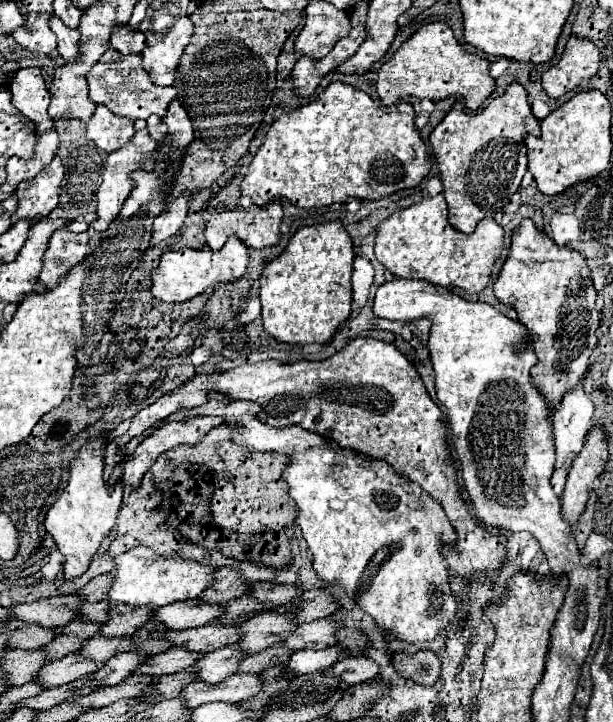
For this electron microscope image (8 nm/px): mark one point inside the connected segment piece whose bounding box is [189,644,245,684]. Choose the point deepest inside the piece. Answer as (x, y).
(213, 667)

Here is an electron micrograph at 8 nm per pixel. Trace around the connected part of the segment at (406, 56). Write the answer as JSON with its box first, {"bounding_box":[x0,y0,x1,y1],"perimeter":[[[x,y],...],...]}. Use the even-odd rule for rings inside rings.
{"bounding_box":[377,22,495,110],"perimeter":[[[445,22],[421,26],[389,60],[383,62],[377,72],[377,94],[385,106],[391,106],[405,96],[441,100],[457,94],[463,98],[469,110],[477,110],[493,92],[493,86],[495,80],[489,76],[489,60],[463,50]]]}

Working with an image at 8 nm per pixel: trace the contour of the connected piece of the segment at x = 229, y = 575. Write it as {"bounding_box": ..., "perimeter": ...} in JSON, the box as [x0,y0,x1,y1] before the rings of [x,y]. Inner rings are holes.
{"bounding_box":[199,568,249,604],"perimeter":[[[215,568],[213,578],[217,580],[217,584],[213,584],[213,588],[207,588],[199,600],[209,600],[209,604],[225,604],[231,598],[243,596],[249,588],[249,584],[239,576],[237,570],[233,568]]]}

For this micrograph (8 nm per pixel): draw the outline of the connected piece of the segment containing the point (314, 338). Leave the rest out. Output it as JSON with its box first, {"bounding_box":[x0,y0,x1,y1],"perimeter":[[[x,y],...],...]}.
{"bounding_box":[259,220,353,344],"perimeter":[[[339,220],[301,226],[291,236],[285,252],[263,268],[259,288],[263,328],[281,342],[325,344],[351,314],[353,258],[351,236]]]}

